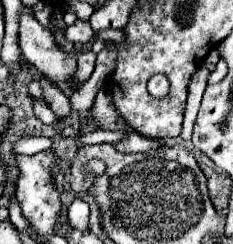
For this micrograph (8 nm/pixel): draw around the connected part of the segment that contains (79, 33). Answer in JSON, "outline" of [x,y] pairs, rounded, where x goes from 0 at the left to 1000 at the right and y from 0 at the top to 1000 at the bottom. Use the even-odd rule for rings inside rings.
{"outline":[[[330,78],[313,102],[292,107],[270,123],[270,148],[296,156],[305,172],[373,172],[373,164],[391,164],[399,131],[391,131],[382,90]]]}

